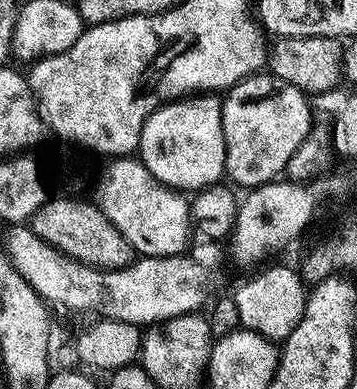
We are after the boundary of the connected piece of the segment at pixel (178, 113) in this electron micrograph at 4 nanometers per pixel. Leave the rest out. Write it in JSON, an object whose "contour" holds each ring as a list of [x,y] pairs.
{"contour":[[[192,94],[164,103],[145,122],[137,156],[153,178],[187,194],[220,183],[227,170],[222,99],[215,94]]]}

